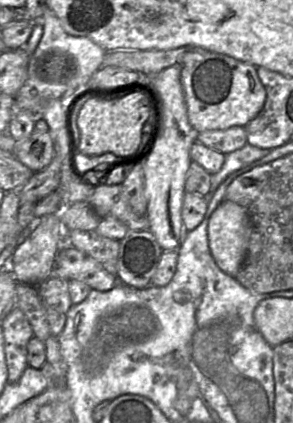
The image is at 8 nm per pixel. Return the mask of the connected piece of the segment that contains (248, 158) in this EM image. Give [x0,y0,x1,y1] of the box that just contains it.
[204,143,269,203]

